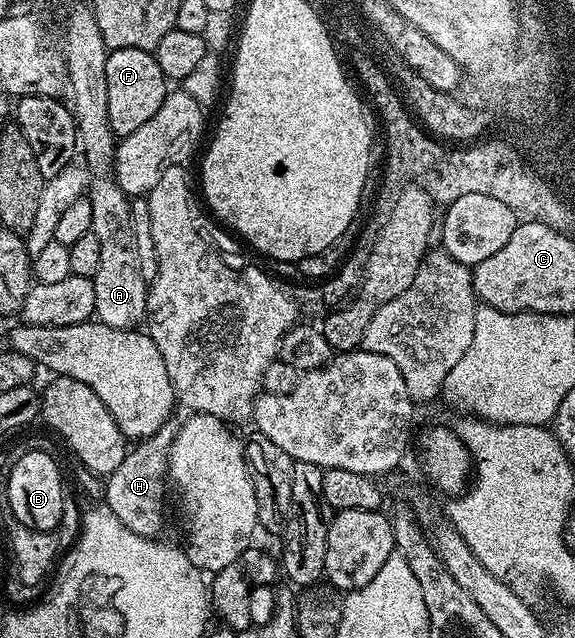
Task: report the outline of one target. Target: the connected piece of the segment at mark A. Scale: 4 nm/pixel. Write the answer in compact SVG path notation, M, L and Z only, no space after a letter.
M111 176L92 177L89 182L89 197L93 208L91 233L97 236L101 244L101 261L93 284L94 317L101 324L109 324L109 328L130 330L144 321L149 285L141 276L141 264L137 264L137 244L131 223L131 198Z

